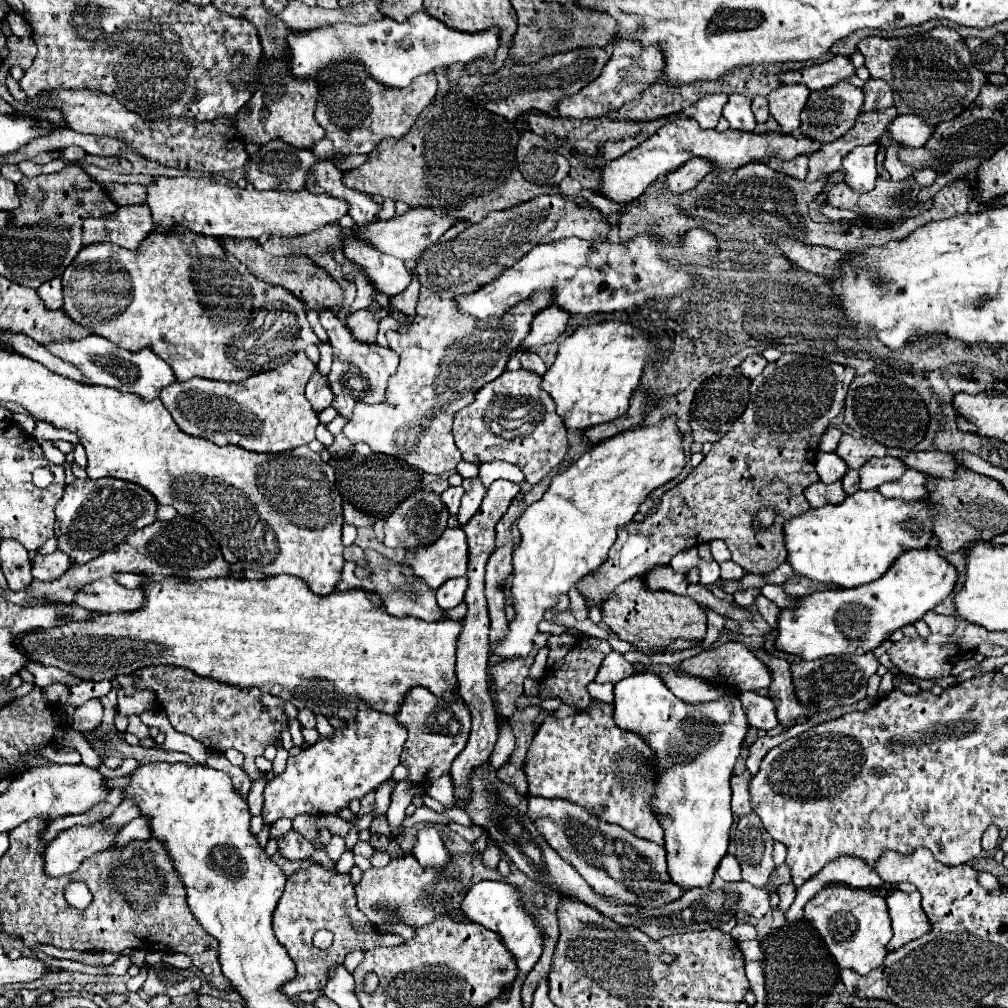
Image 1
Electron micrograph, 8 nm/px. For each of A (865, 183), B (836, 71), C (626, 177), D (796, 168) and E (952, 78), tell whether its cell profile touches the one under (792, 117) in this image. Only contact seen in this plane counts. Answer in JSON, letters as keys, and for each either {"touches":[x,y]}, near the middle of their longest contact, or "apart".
{"A":"apart","B":{"touches":[798,83]},"C":{"touches":[789,133]},"D":"apart","E":"apart"}

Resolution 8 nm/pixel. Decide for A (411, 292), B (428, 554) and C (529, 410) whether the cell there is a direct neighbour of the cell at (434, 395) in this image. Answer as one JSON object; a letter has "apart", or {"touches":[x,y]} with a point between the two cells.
{"A":{"touches":[418,296]},"B":"apart","C":{"touches":[463,407]}}

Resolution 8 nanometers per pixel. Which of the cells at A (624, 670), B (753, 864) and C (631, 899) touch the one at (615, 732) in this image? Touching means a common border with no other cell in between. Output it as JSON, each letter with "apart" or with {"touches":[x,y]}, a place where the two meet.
{"A":"apart","B":"apart","C":{"touches":[598,818]}}

